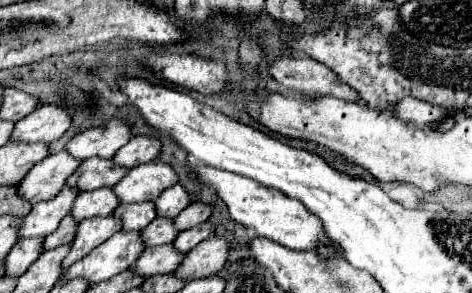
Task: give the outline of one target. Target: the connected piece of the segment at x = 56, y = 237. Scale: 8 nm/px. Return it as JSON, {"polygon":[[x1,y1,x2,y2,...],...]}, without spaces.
{"polygon":[[65,216,61,220,61,226,45,238,45,250,51,250,51,248,61,246,61,244,69,244,75,238,77,224,79,224,79,220,75,220,73,216]]}

